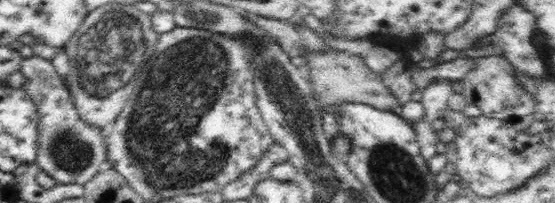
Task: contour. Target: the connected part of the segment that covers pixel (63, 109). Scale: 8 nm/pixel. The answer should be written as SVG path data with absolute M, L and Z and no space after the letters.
M38 56L22 59L19 70L26 78L22 88L34 101L39 115L34 169L46 172L60 184L86 184L108 165L105 131L86 125L80 119L66 81L55 71L50 60Z

